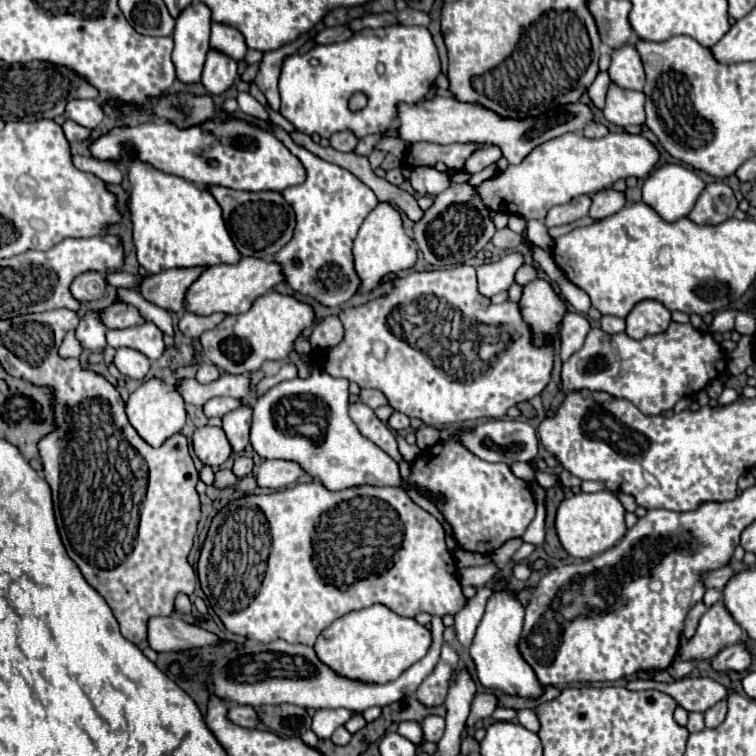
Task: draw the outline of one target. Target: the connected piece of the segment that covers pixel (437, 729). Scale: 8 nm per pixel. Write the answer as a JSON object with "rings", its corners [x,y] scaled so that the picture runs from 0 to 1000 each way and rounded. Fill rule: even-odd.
{"rings":[[[566,946],[566,948],[561,951],[561,959],[558,959],[558,964],[561,964],[561,978],[563,978],[563,980],[574,980],[574,983],[579,983],[582,975],[587,972],[587,962],[590,962],[587,948]]]}

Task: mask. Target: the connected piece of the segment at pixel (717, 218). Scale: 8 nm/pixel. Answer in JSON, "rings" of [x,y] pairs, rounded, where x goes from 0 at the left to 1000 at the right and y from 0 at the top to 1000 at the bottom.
{"rings":[[[937,242],[910,287],[923,298],[950,298],[966,290],[974,276],[976,266],[963,245]]]}

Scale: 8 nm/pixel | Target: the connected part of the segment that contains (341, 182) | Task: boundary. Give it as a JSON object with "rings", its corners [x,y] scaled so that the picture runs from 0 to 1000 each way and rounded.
{"rings":[[[317,123],[315,139],[320,149],[349,160],[360,171],[360,176],[384,197],[384,202],[399,213],[407,229],[399,245],[389,245],[373,253],[376,263],[392,276],[392,308],[365,340],[370,340],[370,345],[386,345],[386,340],[392,340],[399,348],[397,356],[386,356],[386,361],[381,361],[381,374],[389,385],[413,390],[431,406],[447,406],[474,388],[476,372],[471,366],[471,358],[466,356],[466,319],[474,308],[474,295],[479,295],[492,274],[500,271],[500,263],[495,253],[463,226],[434,216],[405,200],[402,194],[392,192],[373,168],[357,160],[352,144],[331,123]]]}

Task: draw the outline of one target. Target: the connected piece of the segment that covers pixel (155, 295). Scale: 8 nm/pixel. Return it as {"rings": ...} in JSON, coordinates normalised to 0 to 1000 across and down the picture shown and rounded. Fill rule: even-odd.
{"rings":[[[230,353],[198,364],[188,369],[188,393],[214,409],[238,411],[243,406],[246,385],[270,358],[272,353]]]}

